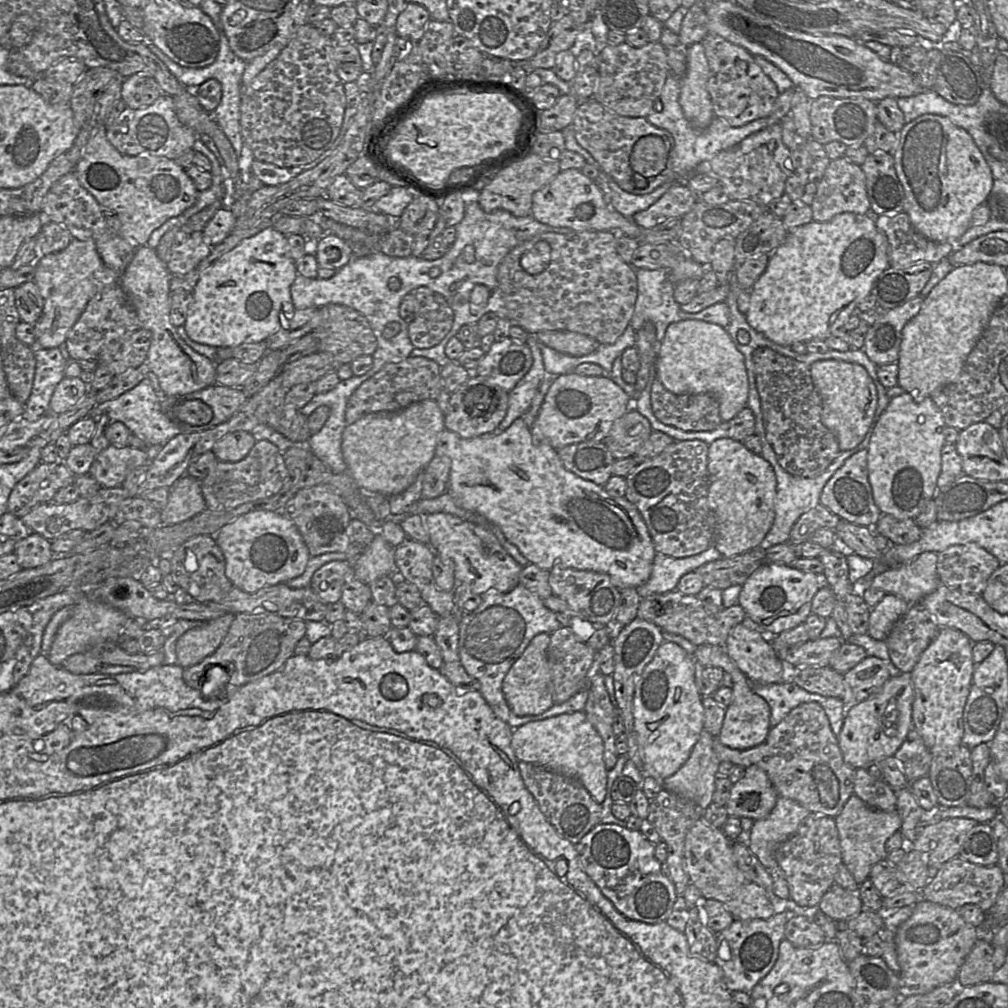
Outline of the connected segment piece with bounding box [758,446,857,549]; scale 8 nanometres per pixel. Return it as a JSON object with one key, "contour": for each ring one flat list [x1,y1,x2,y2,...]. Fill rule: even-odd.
{"contour":[[857,446,850,450,841,451,827,469,814,478,796,477,786,472,778,463,774,452,773,463,766,457,766,450,762,449,761,456,770,463,776,476,775,518,773,524,762,540,759,548,768,549,774,545,785,543,790,539,790,532,796,521,806,512,820,503,820,496,825,484,839,469,845,460,857,452]]}

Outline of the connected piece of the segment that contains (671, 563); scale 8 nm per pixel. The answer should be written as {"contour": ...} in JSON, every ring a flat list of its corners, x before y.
{"contour":[[713,545,697,555,685,558,675,558,656,552,649,579,635,589,641,598,673,591,683,575,722,558,722,554]]}

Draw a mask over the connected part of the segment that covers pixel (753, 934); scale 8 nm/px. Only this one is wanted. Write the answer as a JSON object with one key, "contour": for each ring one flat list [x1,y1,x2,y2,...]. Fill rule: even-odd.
{"contour":[[780,906,768,919,734,919,728,928,716,934,717,955,714,963,722,969,724,983,730,992,751,993,755,985,770,972,778,958,779,946,785,938,785,927,791,915,795,914],[724,940,731,948,729,960,718,956,718,949]]}

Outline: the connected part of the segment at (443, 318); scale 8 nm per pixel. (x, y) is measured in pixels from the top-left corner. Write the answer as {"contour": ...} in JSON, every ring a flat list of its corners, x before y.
{"contour":[[420,286,413,292,416,298,414,320,408,326,408,334,415,348,431,348,451,330,454,312,450,306,443,306,434,299,434,291]]}

